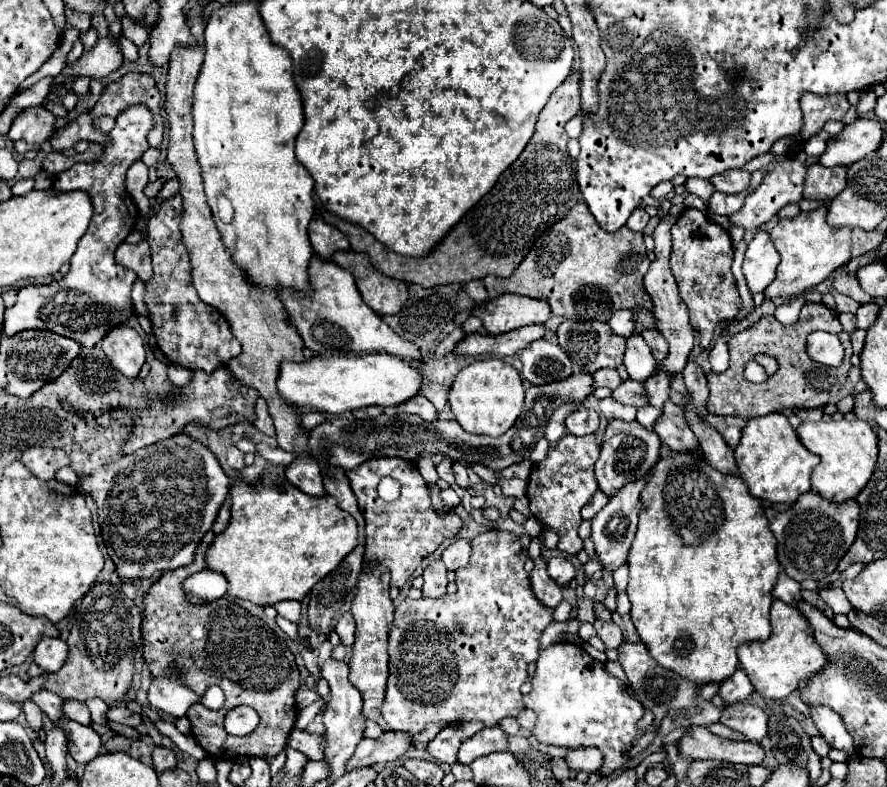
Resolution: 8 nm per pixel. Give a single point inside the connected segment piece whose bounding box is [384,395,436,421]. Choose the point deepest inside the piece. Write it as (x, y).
(421, 406)

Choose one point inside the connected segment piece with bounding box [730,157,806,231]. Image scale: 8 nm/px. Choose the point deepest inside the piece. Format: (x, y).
(783, 185)

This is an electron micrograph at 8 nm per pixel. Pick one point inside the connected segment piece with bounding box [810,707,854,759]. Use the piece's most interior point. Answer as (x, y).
(829, 724)

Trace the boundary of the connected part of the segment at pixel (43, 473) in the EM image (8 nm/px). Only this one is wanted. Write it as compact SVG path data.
M30 447L20 457L24 465L42 481L54 479L54 473L62 467L70 465L70 457L62 449L50 449L50 447Z

